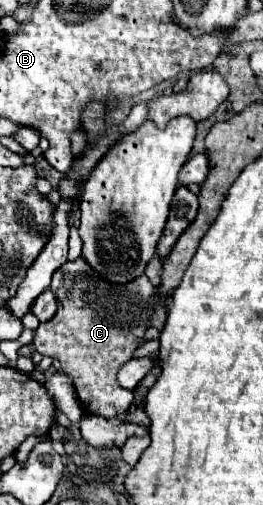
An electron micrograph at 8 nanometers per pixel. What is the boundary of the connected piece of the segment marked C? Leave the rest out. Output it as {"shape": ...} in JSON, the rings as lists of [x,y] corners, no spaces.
{"shape":[[[79,257],[75,261],[67,261],[53,273],[49,289],[55,293],[59,309],[51,321],[37,327],[31,345],[23,345],[19,355],[31,357],[33,351],[39,351],[41,355],[57,359],[63,371],[71,377],[85,413],[101,415],[105,419],[125,413],[133,403],[133,391],[119,387],[117,371],[141,345],[143,333],[149,327],[147,321],[151,319],[157,303],[155,287],[145,275],[121,287],[103,279],[99,283],[97,273]]]}

